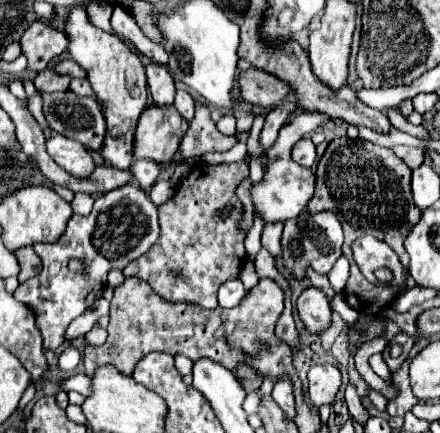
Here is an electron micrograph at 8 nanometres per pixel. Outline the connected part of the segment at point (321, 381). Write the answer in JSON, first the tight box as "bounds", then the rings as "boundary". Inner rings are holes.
{"bounds":[308,364,340,408],"boundary":[[[332,364],[312,366],[308,370],[308,382],[310,382],[308,394],[316,408],[320,408],[324,404],[332,404],[338,388],[340,388],[340,370]]]}

